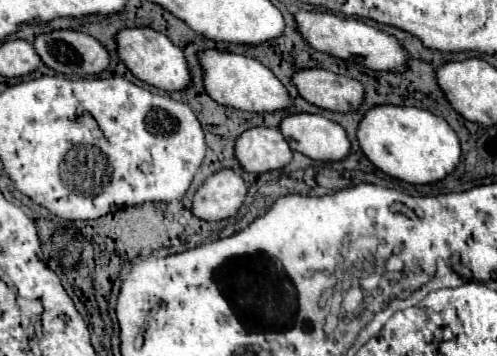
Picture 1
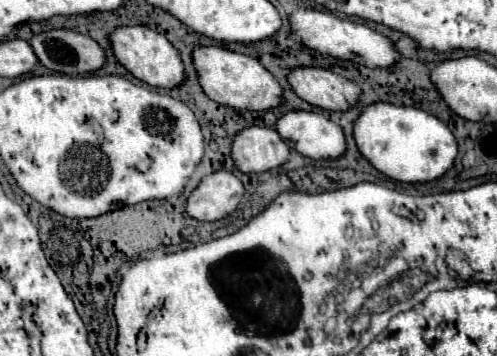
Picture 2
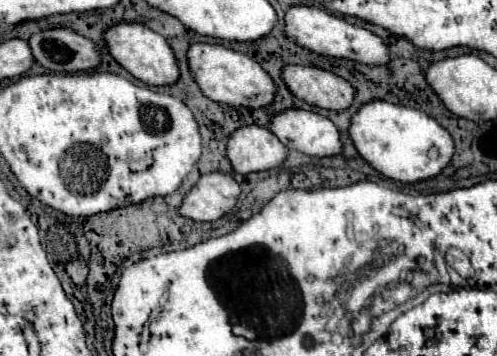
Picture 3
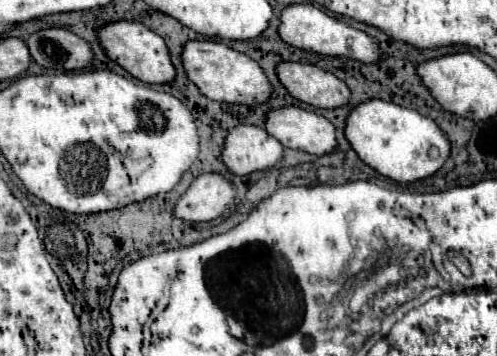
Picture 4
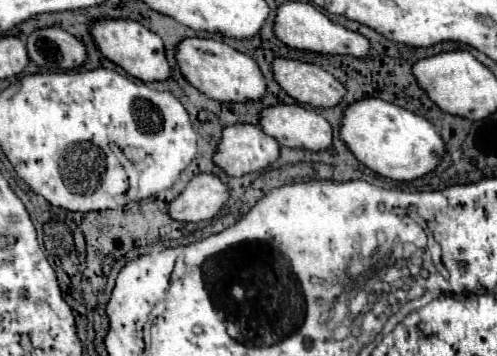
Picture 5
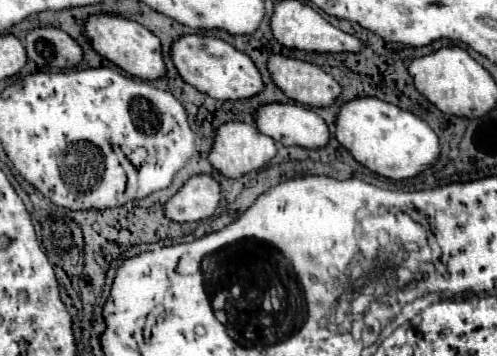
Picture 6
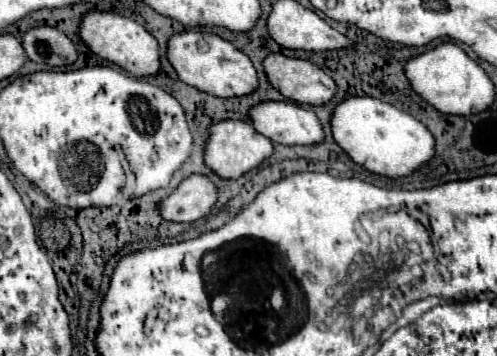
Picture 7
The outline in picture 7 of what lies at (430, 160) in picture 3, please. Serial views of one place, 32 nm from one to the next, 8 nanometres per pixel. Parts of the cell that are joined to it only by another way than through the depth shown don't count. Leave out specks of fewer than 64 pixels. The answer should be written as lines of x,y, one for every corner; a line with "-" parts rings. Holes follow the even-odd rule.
350,96
342,100
332,112
330,128
336,144
352,158
352,162
380,176
408,176
434,156
434,138
428,128
410,114
378,98

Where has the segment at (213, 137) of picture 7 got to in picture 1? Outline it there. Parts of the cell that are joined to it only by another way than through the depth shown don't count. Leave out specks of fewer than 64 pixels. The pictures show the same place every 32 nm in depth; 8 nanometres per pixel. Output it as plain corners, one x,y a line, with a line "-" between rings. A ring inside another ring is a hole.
256,126
236,138
234,154
244,172
268,172
286,166
292,150
278,128

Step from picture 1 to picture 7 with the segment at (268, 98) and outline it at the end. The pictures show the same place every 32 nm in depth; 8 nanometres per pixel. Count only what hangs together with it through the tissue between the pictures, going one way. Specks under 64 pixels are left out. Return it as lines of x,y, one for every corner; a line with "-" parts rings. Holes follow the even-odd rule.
184,30
184,32
172,34
166,44
166,56
182,82
202,92
208,92
212,96
218,96
218,98
244,96
258,88
256,70
250,58
244,52
240,52
232,42
220,38
218,34
212,34
206,30

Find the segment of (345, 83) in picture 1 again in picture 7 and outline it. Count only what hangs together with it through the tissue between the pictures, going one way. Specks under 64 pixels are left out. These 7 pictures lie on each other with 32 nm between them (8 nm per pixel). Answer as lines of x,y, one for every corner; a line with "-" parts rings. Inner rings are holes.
268,54
262,66
268,82
294,102
318,106
328,102
336,92
334,80
308,60

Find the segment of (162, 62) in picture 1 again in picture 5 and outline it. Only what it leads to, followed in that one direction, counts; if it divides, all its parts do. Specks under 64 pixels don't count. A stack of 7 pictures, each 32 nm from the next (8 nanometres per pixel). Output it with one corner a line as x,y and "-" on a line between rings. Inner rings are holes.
100,18
92,22
90,34
100,54
112,60
116,66
124,68
134,78
142,82
156,82
156,80
166,80
170,76
170,66
164,56
162,40
142,24
124,18

